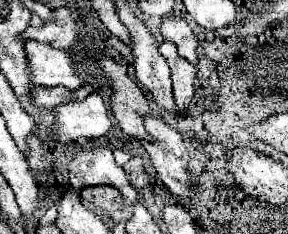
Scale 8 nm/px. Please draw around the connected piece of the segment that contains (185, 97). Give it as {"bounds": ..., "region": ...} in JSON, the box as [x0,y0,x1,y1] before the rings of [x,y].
{"bounds":[159,48,197,110],"region":[[[159,48],[159,54],[167,60],[167,64],[171,68],[175,102],[177,102],[177,108],[183,110],[193,98],[193,76],[195,76],[197,68],[193,64],[189,64],[187,60],[183,60],[177,54],[177,48]]]}

